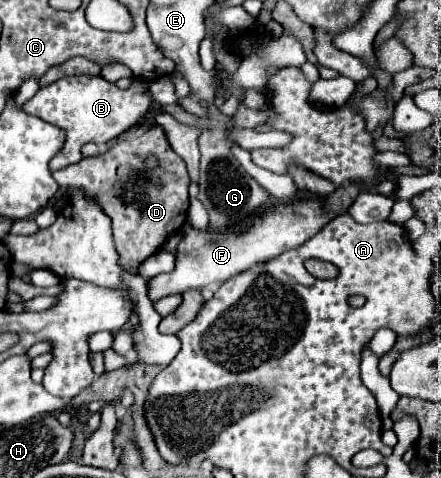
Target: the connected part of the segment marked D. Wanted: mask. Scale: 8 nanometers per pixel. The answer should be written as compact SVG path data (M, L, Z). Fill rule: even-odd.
M151 127L137 139L119 141L97 157L83 157L79 163L55 171L53 177L61 187L83 189L85 195L103 209L113 223L113 243L119 253L119 265L135 275L139 273L141 263L155 255L171 235L181 231L187 221L191 179L187 175L185 161L169 149L169 141L161 127ZM147 157L157 157L159 161L151 177L161 187L123 187L123 177L137 179L137 175L145 171Z

